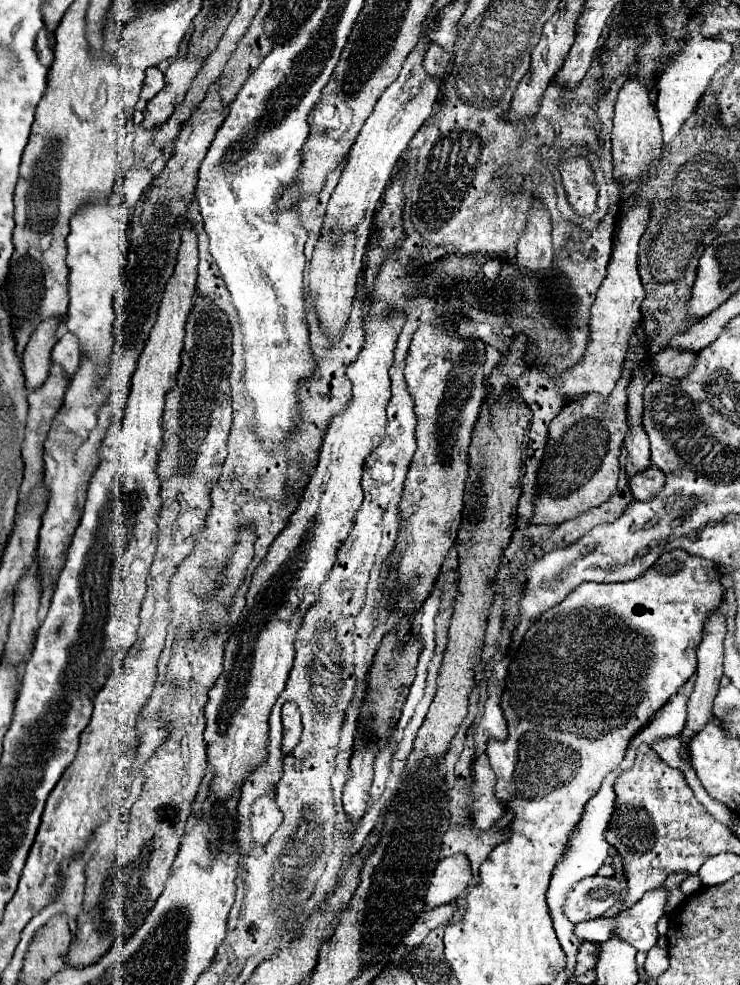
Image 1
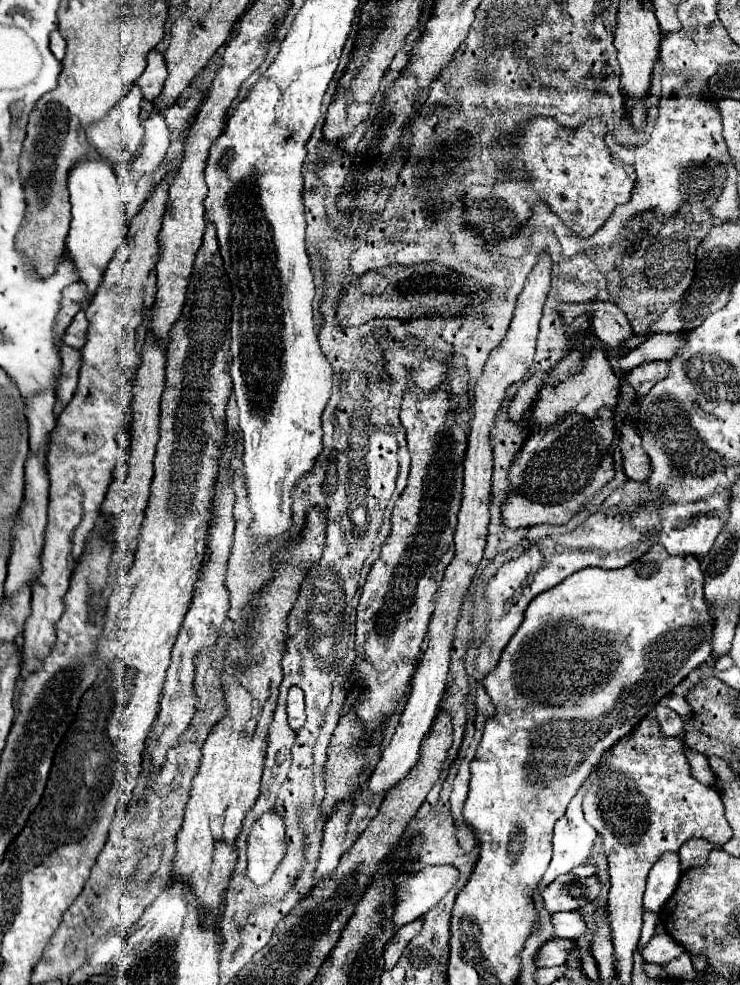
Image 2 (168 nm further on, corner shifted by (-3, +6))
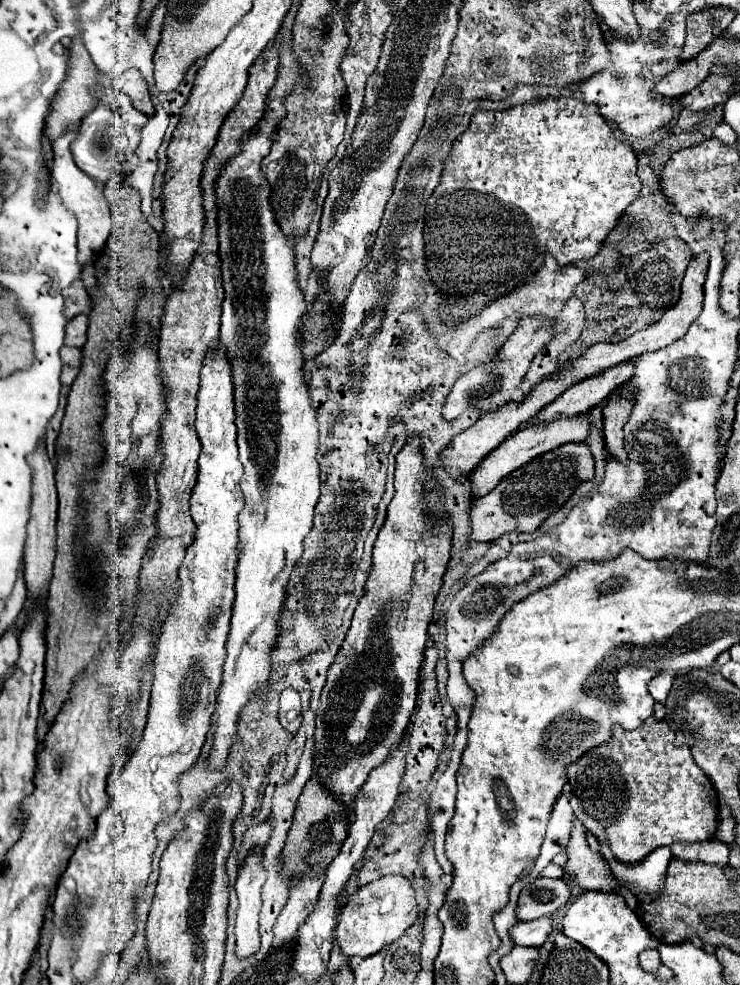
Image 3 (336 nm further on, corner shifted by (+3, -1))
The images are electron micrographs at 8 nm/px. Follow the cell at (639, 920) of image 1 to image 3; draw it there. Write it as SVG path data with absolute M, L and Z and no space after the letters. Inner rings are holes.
M539 918L531 922L517 922L511 928L511 938L517 946L543 946L553 934L553 918Z

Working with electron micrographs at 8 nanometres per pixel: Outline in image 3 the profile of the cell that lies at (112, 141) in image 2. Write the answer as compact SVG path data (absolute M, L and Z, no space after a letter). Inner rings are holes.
M101 104L83 118L83 122L77 130L77 138L73 140L71 152L73 152L73 160L85 174L89 174L101 182L107 182L111 178L111 174L127 160L127 156L135 154L135 150L139 148L139 142L141 142L139 130L135 126L127 124L125 120L121 120L109 106Z

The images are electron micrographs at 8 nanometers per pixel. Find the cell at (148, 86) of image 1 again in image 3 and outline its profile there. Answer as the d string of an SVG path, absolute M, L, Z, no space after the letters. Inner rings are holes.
M133 68L133 70L127 70L127 72L121 74L119 78L115 78L113 86L115 86L117 90L125 92L125 94L131 98L133 106L135 106L137 110L141 110L143 114L151 116L151 114L155 112L153 102L151 102L151 94L149 94L149 86L147 86L145 78L141 78L139 70L135 70L135 68Z

